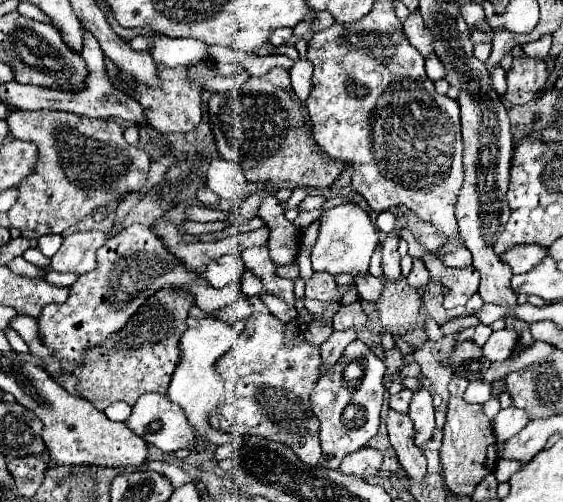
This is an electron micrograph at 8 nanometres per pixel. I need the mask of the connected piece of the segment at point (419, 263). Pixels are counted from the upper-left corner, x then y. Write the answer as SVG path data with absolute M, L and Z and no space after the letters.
M415 258L415 260L413 260L413 270L411 270L411 274L407 276L407 282L409 282L409 286L413 286L413 288L419 288L419 286L425 286L425 284L429 284L429 280L431 280L431 276L429 276L429 270L425 268L423 260Z

